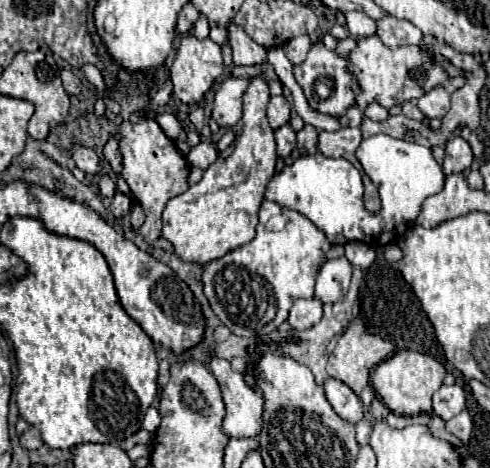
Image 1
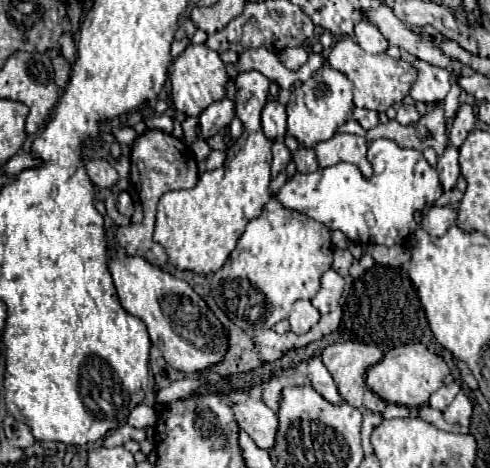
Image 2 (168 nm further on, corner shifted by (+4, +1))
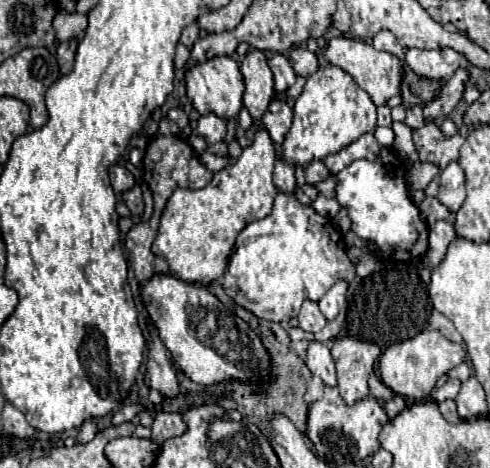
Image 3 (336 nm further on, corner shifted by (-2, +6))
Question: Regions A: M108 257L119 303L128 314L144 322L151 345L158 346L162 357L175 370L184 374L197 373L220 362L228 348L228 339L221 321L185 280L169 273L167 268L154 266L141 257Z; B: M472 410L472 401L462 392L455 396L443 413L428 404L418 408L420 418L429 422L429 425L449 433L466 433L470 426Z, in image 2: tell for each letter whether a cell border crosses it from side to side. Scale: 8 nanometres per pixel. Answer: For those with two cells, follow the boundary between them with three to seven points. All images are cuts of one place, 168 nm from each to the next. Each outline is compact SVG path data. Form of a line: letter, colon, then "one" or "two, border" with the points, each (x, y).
A: one
B: two, border (443, 413), (443, 417), (449, 423), (458, 424), (466, 428)

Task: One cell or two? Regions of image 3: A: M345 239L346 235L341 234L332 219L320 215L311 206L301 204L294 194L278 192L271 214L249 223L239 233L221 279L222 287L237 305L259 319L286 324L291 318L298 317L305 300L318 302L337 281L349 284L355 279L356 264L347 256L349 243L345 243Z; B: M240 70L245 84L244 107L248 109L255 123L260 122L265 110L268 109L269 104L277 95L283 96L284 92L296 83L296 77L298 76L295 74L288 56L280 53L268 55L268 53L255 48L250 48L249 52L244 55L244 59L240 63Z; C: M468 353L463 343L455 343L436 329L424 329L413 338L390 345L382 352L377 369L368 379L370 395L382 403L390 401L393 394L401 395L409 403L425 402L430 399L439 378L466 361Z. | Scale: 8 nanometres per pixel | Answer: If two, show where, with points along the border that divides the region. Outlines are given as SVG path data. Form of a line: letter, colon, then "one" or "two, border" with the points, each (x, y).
A: one
B: two, border (269, 55), (267, 63), (272, 73), (273, 88), (277, 94)
C: two, border (376, 370), (381, 381), (394, 393)

